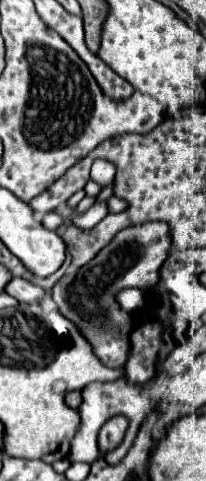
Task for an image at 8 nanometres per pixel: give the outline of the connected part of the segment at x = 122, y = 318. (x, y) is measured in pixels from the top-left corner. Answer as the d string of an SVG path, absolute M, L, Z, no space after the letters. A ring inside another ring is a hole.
M161 222L133 226L121 230L111 244L107 244L91 262L65 274L51 290L51 298L57 304L59 314L71 320L81 336L93 346L95 356L103 366L119 370L125 368L131 350L129 336L133 332L133 318L121 310L117 302L119 290L135 286L155 286L159 282L161 264L169 250L169 226Z

